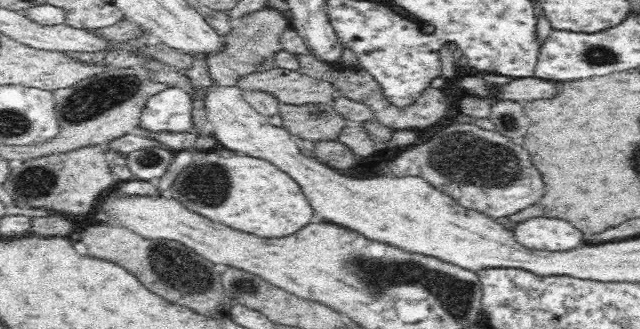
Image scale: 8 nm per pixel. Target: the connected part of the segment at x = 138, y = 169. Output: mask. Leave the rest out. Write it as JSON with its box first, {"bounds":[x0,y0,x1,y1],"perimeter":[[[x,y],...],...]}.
{"bounds":[125,148,174,181],"perimeter":[[[146,148],[133,150],[125,156],[130,175],[140,180],[156,181],[165,173],[174,153],[169,152],[169,149]]]}

